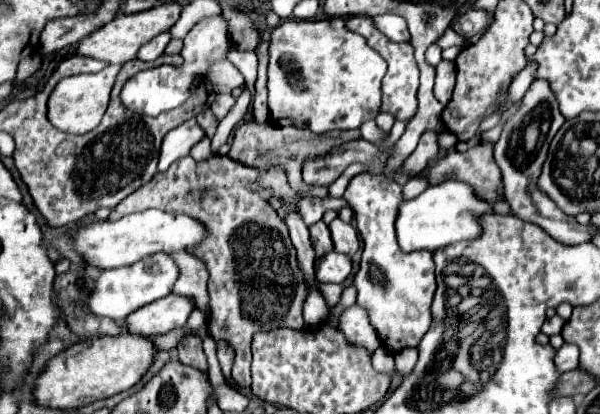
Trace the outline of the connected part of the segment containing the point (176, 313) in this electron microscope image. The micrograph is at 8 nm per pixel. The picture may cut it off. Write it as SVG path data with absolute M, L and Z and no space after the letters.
M171 293L169 297L161 297L129 313L129 317L125 317L125 323L121 323L121 329L145 337L163 335L173 329L185 327L191 311L193 311L193 303L189 301L189 297L179 297Z

